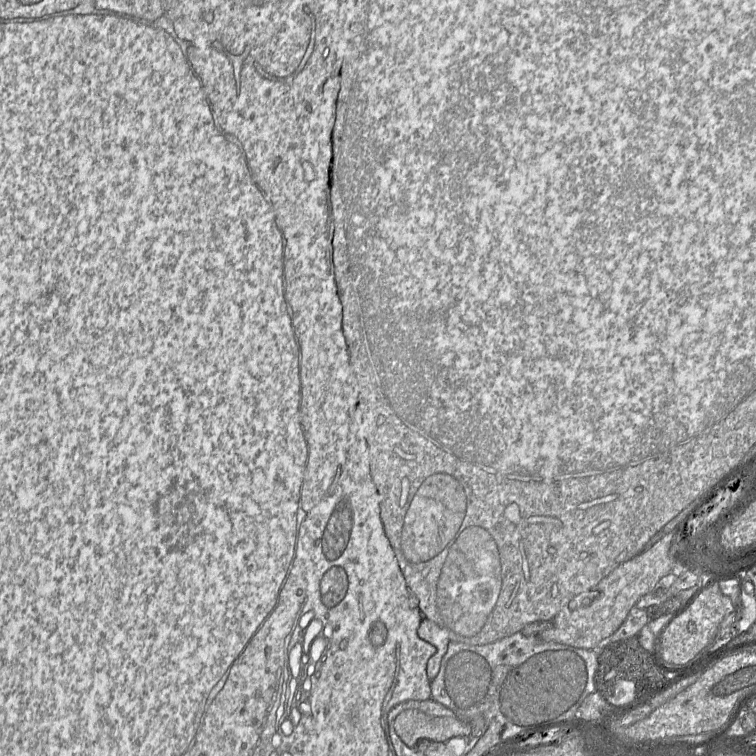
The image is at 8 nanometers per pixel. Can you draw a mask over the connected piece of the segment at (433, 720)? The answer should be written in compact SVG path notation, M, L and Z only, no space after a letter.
M406 709L399 713L393 723L396 734L409 747L420 740L429 739L447 742L454 737L468 737L471 727L457 717L430 716L417 709Z

